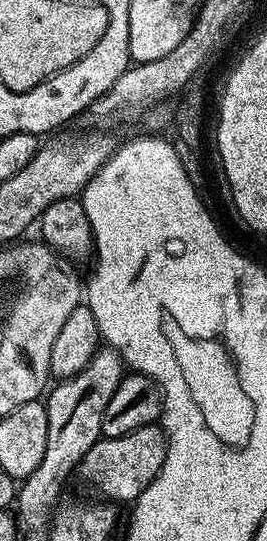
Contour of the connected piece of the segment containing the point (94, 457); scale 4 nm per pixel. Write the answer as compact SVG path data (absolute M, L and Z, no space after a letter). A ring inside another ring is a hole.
M160 424L144 425L127 435L118 437L102 436L95 442L91 451L81 460L79 477L82 477L97 493L102 493L109 501L126 501L132 503L159 475L159 467L163 467L167 438Z

